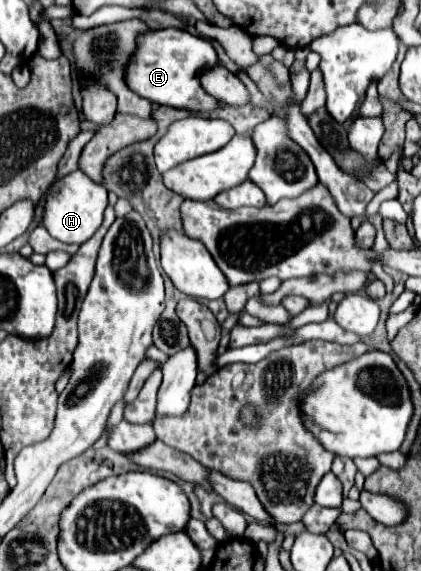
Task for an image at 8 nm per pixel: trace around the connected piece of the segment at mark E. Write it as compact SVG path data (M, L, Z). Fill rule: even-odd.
M164 28L152 30L138 38L138 50L126 70L128 86L154 104L184 108L184 110L216 110L220 102L200 86L200 74L218 64L218 54L210 40L194 36L186 30Z

